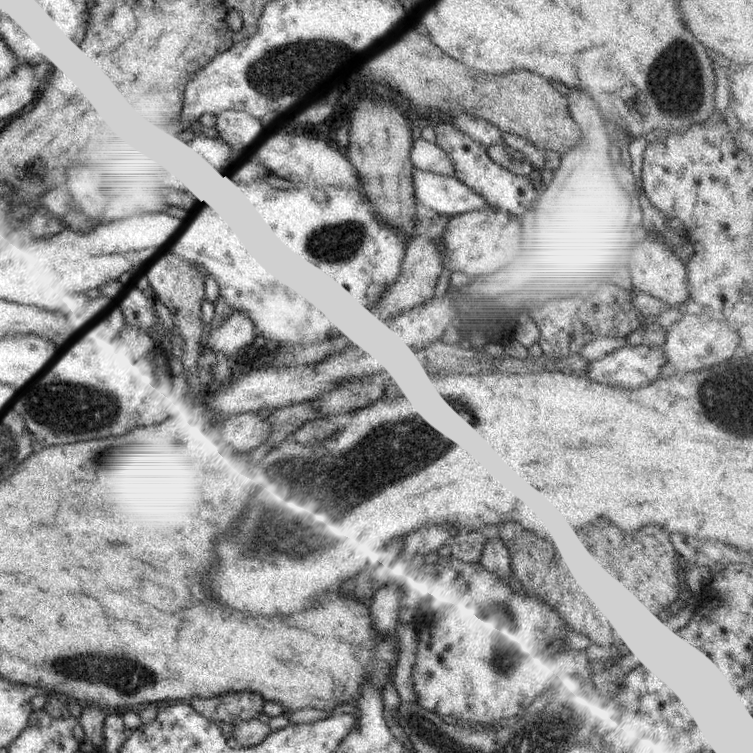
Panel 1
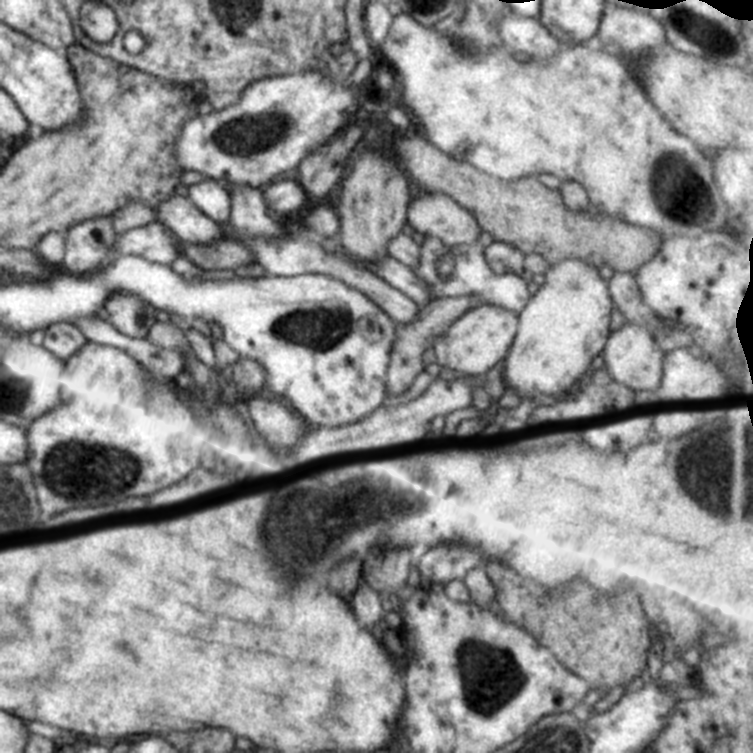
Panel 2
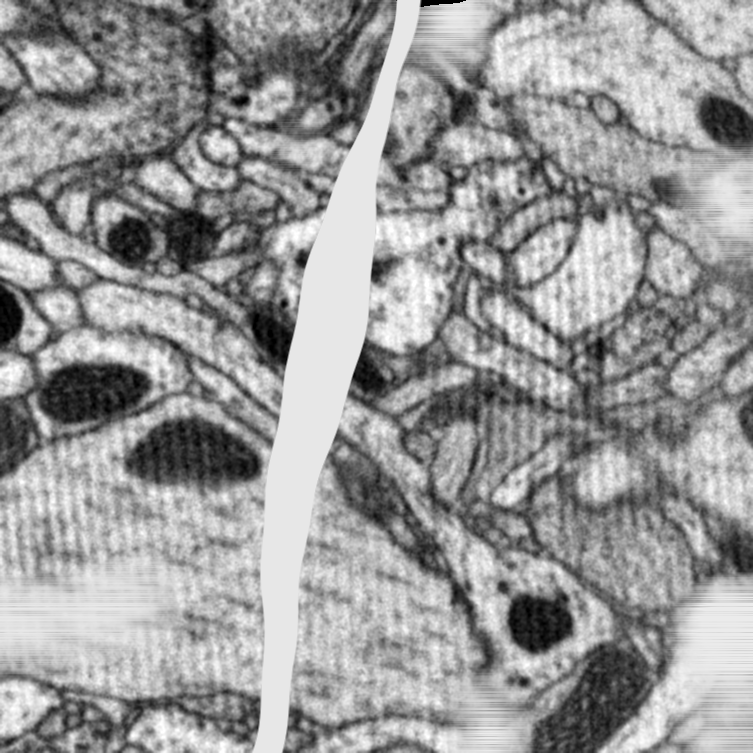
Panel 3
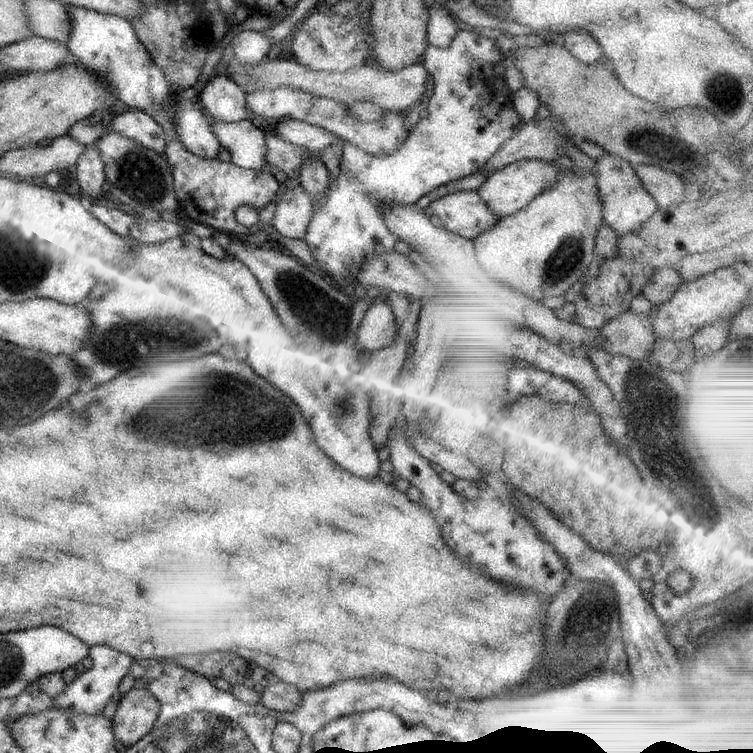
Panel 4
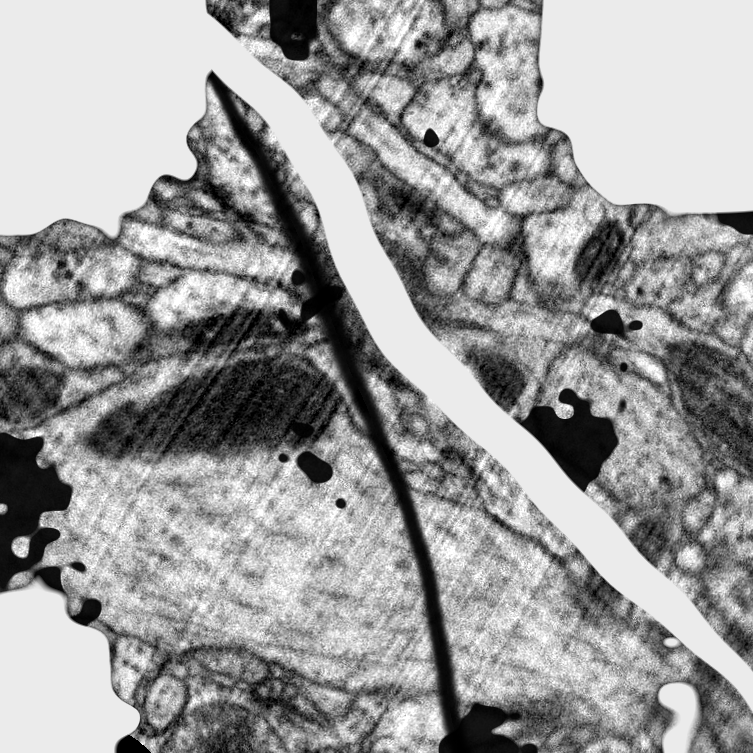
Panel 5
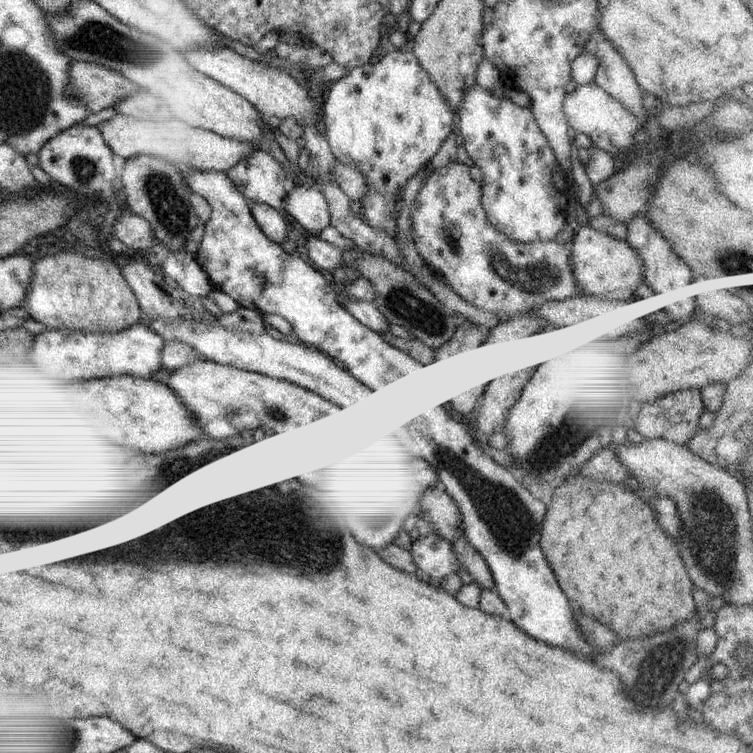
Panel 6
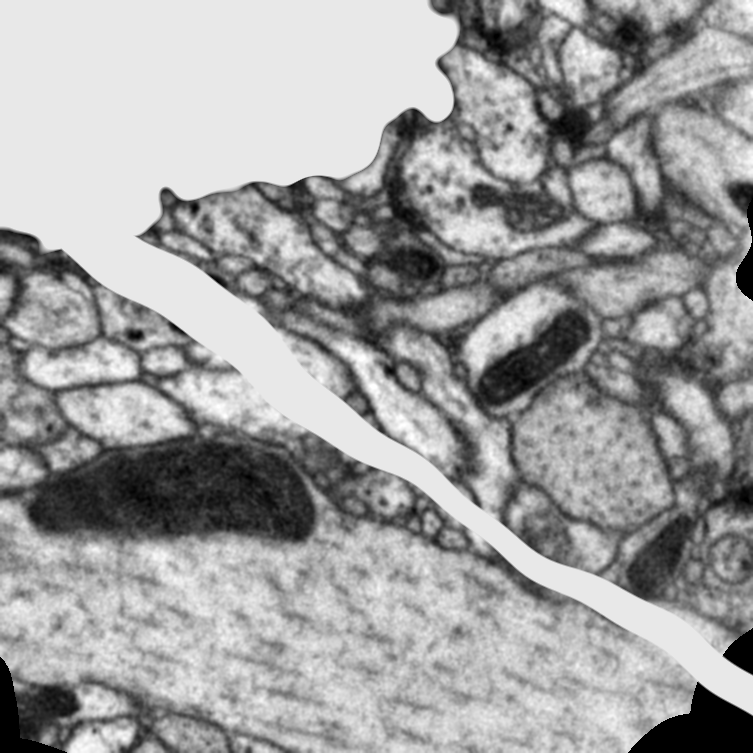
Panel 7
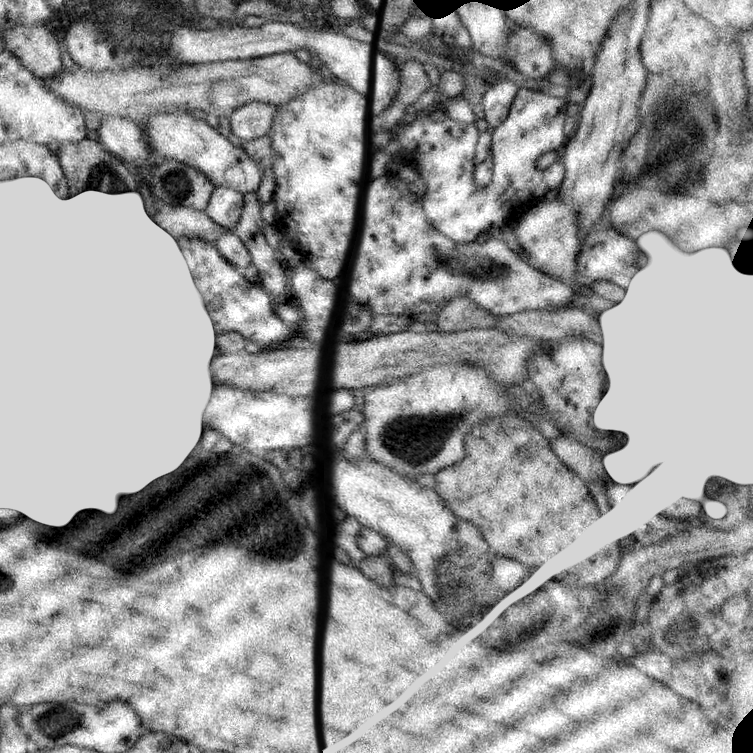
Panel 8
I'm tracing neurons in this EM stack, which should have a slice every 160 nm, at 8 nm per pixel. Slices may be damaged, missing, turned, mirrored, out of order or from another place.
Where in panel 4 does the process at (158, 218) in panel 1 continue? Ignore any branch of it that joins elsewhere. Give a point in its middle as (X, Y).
(470, 116)

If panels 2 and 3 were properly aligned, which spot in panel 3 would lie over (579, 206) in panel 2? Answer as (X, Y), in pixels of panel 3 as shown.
(611, 128)

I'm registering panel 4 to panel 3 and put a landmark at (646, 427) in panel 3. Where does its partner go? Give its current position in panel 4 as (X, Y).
(608, 378)

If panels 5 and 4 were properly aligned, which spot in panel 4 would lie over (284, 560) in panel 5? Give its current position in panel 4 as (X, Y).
(258, 568)

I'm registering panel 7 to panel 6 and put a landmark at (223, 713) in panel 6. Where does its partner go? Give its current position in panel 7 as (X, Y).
(195, 682)

